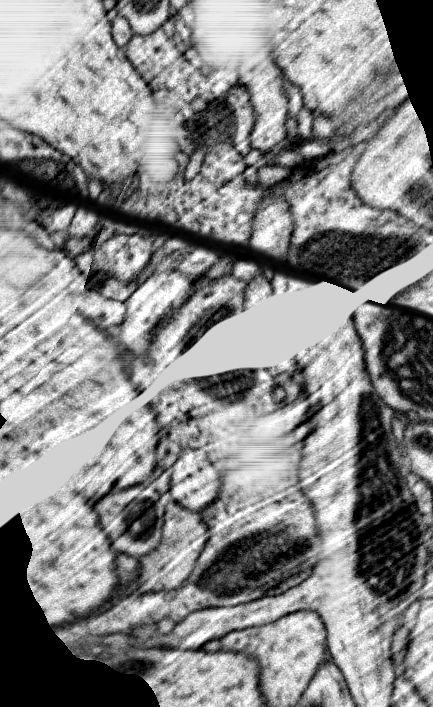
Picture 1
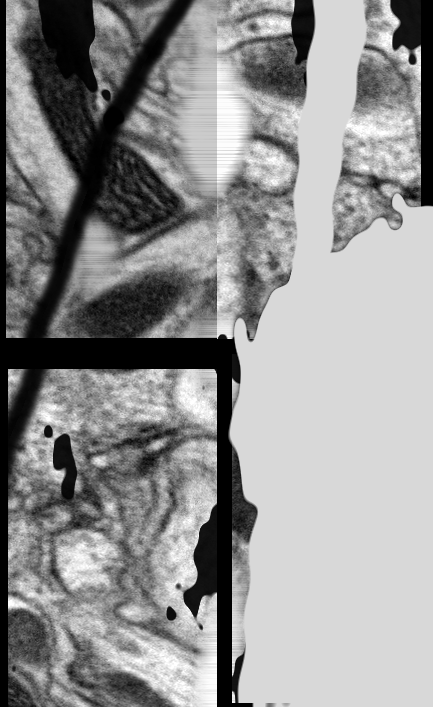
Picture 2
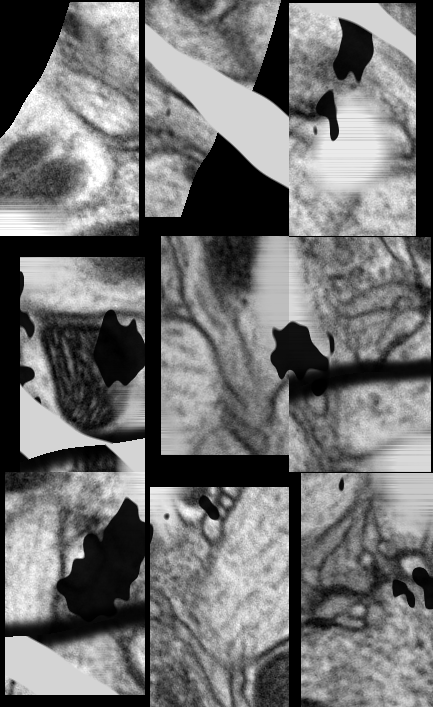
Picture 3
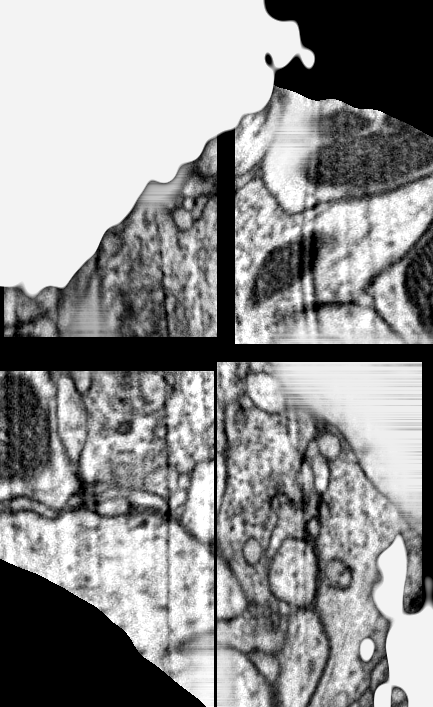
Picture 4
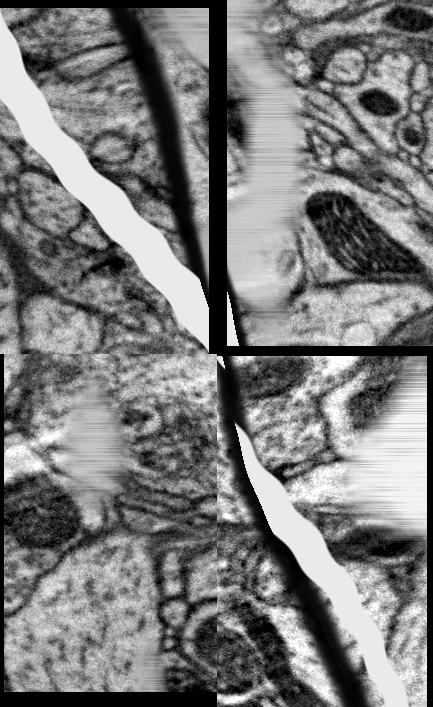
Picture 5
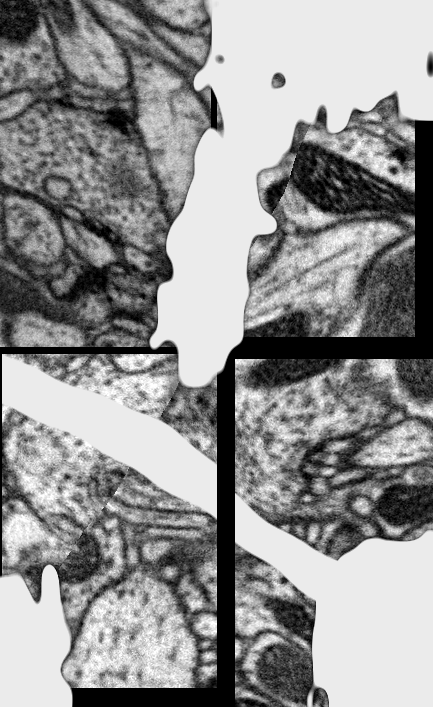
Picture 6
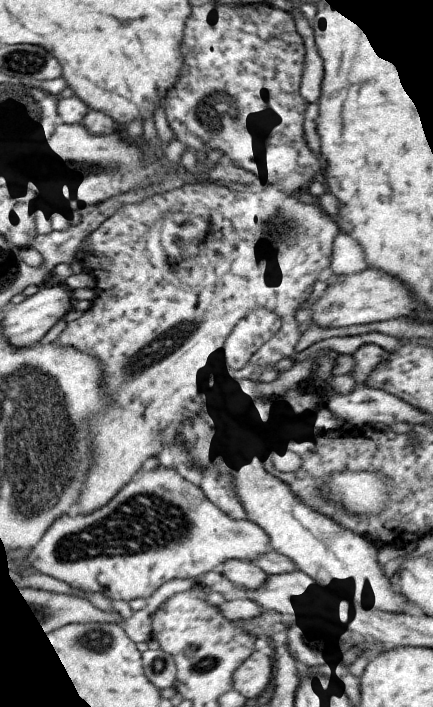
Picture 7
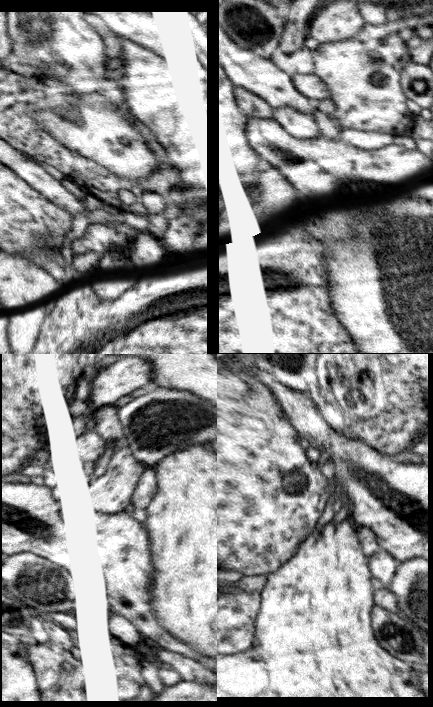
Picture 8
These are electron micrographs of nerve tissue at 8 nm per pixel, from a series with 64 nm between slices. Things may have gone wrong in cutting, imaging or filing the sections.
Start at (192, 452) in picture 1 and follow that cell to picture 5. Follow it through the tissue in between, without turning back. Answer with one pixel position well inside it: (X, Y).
(53, 206)

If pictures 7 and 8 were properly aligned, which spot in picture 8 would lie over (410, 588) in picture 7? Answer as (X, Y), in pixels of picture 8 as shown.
(88, 40)

